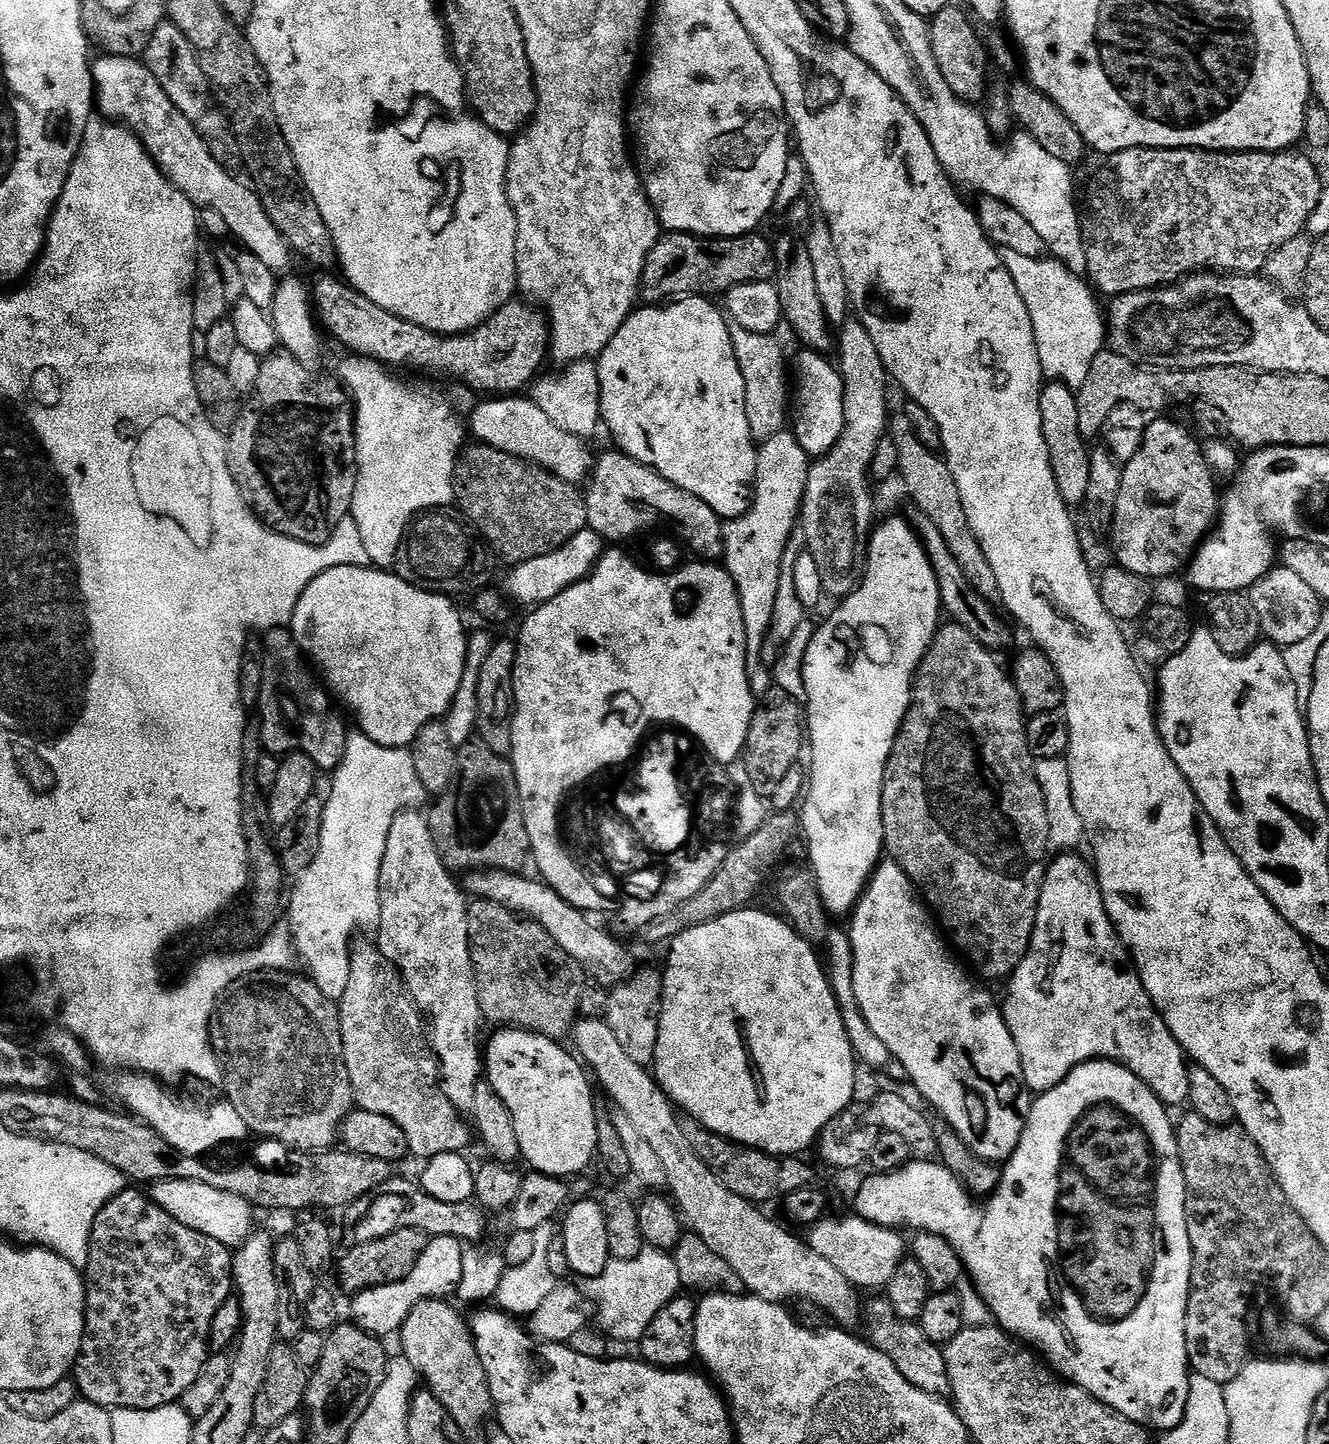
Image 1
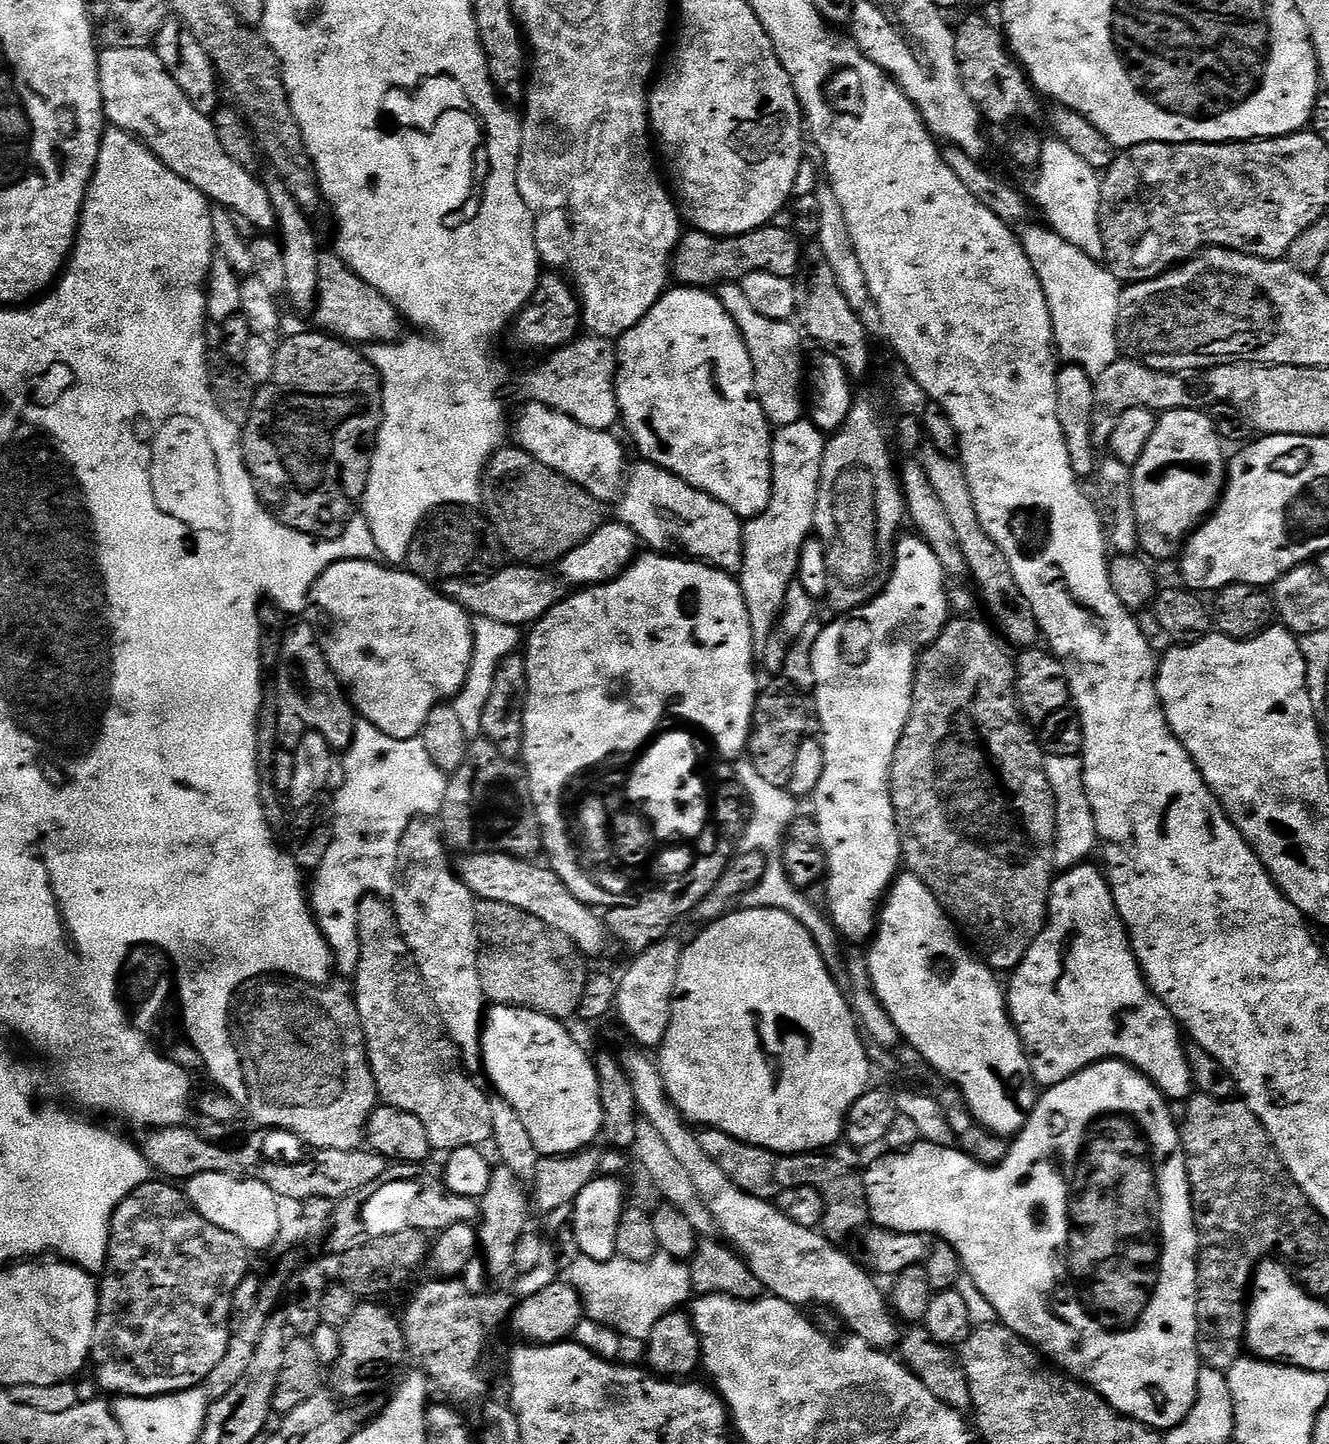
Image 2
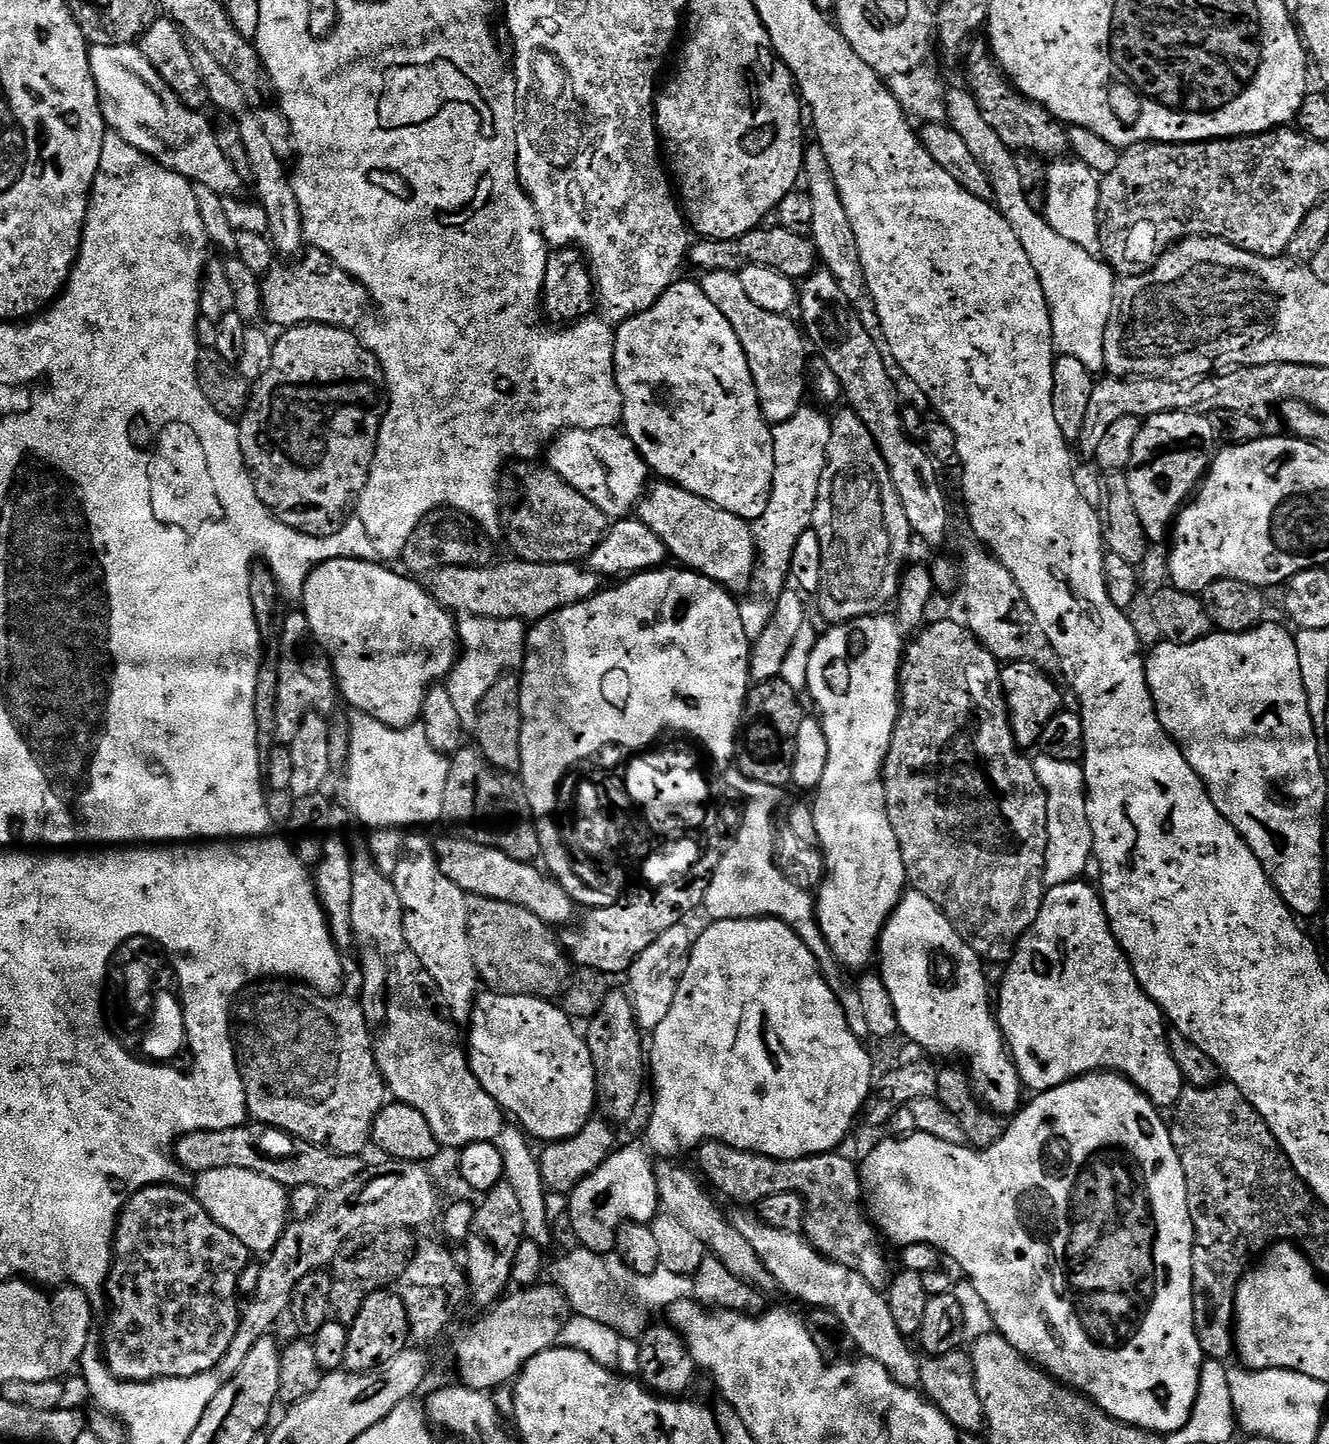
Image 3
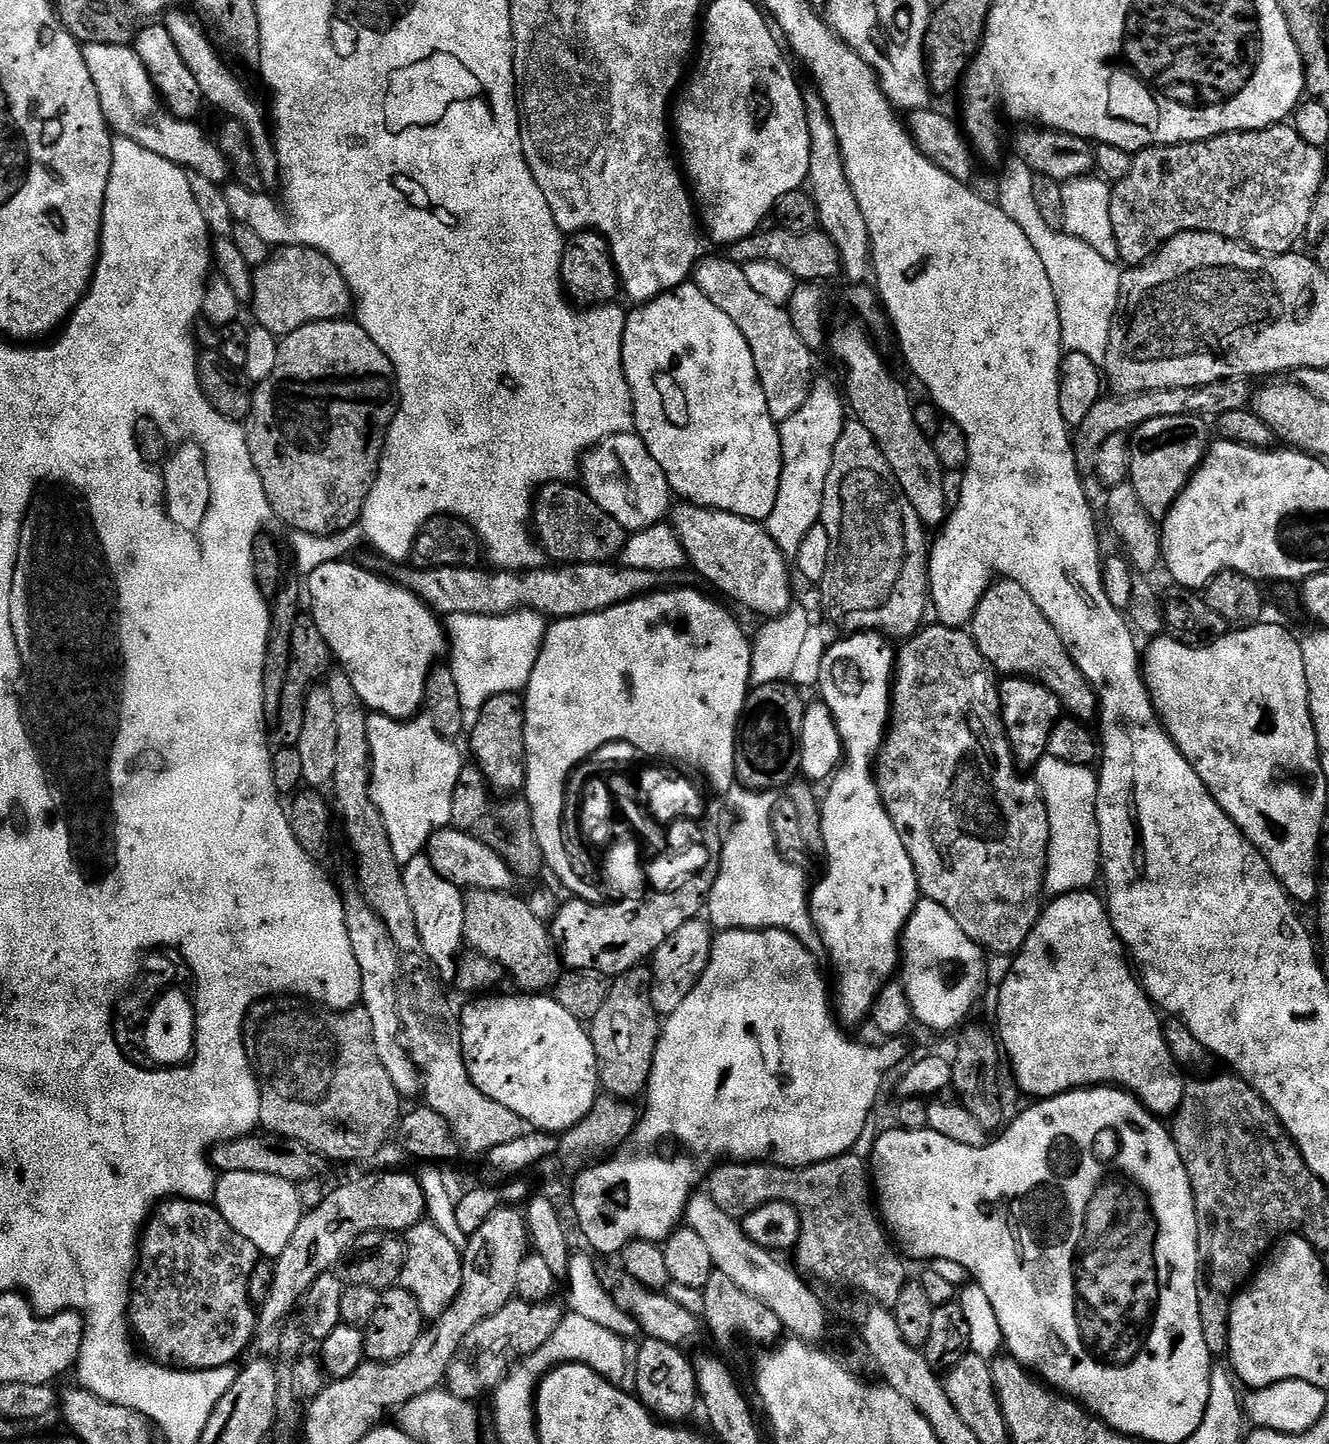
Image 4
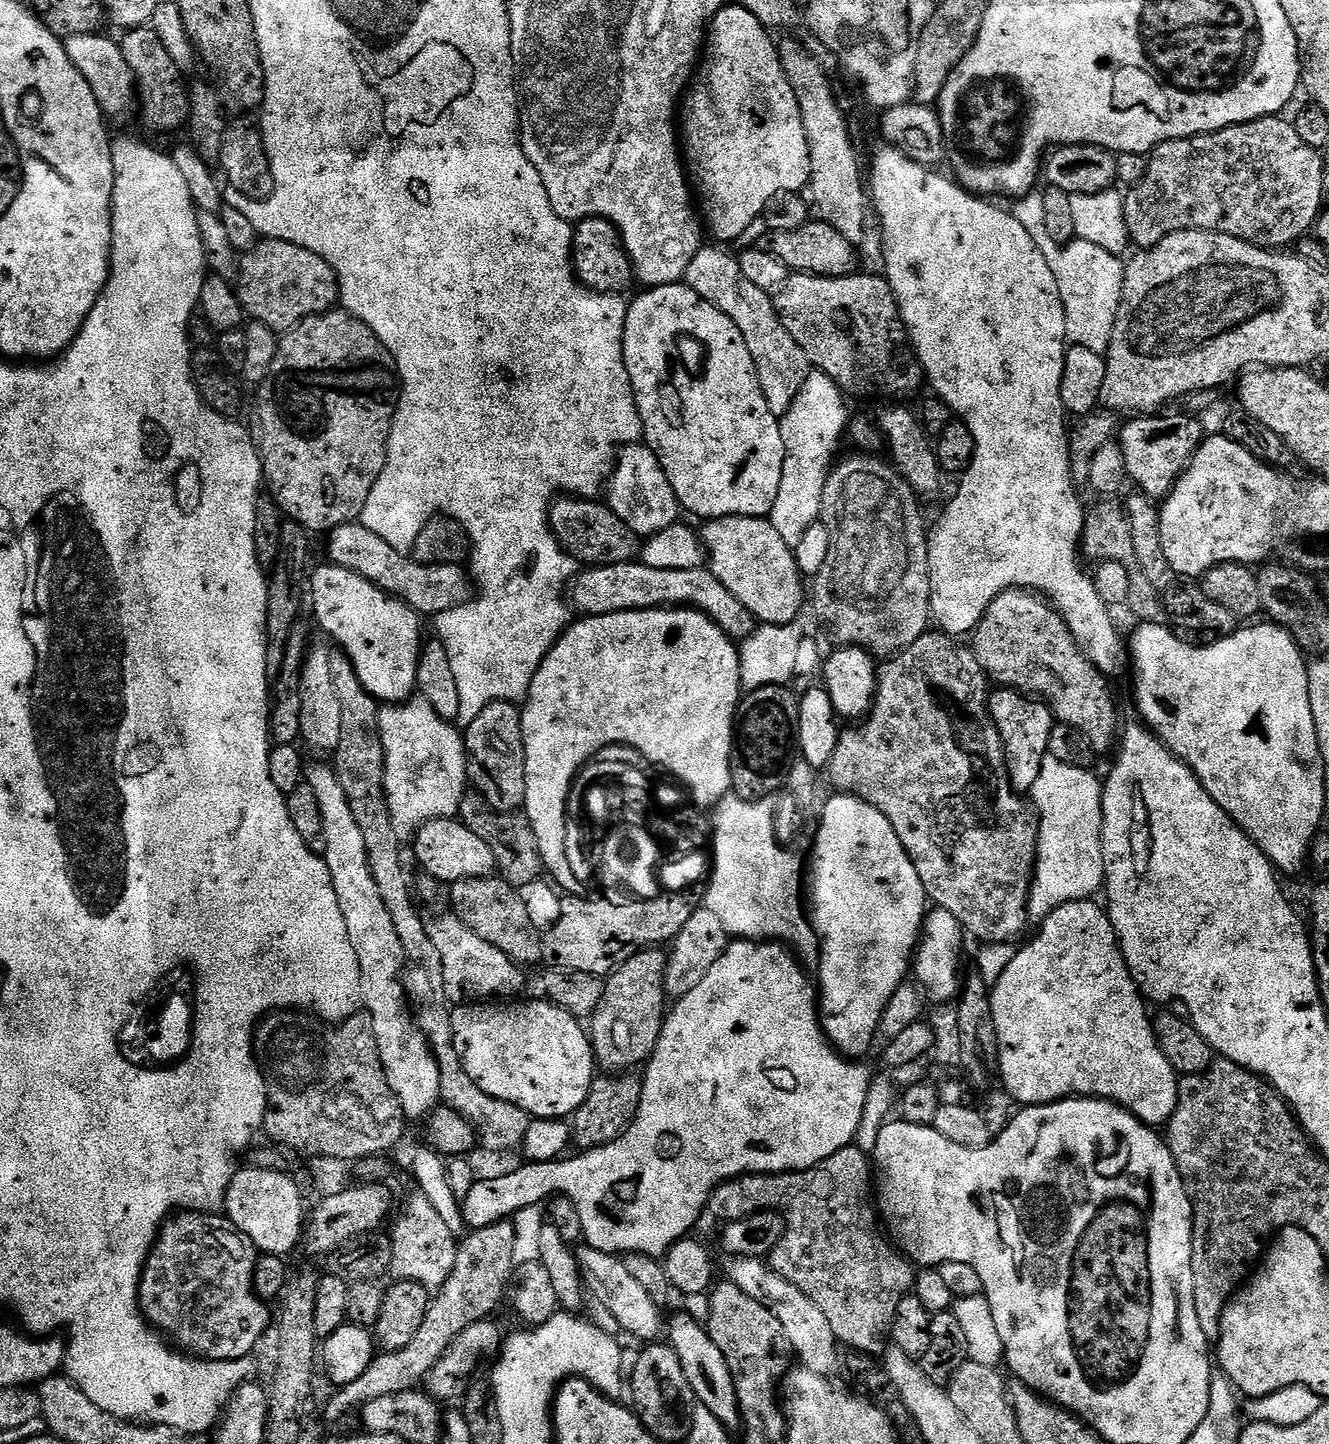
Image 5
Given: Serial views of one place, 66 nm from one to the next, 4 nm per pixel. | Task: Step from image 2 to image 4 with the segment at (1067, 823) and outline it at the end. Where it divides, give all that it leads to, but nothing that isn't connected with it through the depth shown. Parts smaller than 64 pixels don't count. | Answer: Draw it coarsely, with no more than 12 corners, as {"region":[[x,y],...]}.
{"region":[[1043,756],[1034,779],[1050,840],[1044,892],[1102,872],[1091,767]]}

